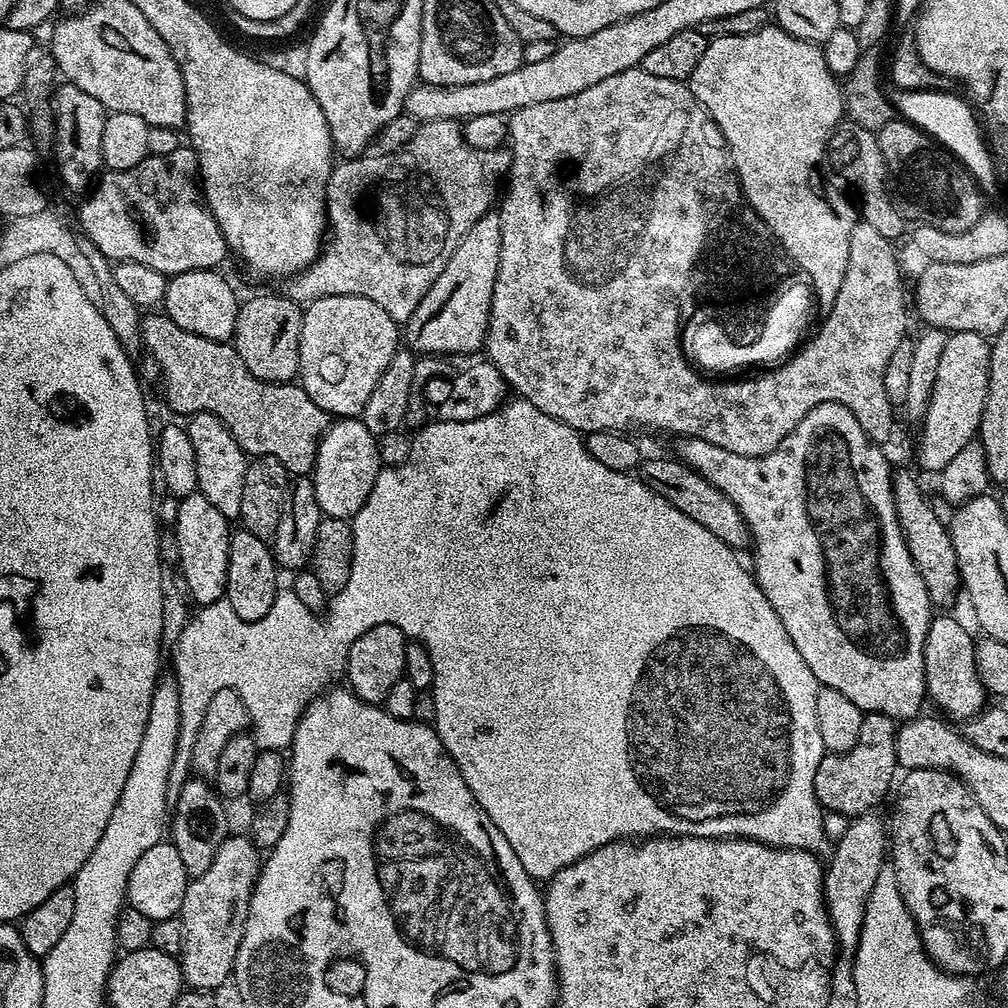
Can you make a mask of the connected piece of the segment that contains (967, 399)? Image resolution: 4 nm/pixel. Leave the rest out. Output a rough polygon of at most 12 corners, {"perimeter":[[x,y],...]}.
{"perimeter":[[949,335],[916,456],[938,474],[977,439],[992,349]]}

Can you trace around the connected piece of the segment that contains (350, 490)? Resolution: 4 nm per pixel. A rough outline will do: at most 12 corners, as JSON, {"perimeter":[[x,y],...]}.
{"perimeter":[[359,418],[329,423],[310,473],[324,516],[351,521],[382,467]]}

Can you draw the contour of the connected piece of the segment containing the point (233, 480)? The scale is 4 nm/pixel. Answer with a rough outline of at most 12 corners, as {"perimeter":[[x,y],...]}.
{"perimeter":[[209,412],[187,417],[198,490],[240,519],[249,457]]}

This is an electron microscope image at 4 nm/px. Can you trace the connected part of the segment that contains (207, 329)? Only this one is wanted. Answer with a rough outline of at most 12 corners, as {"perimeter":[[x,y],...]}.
{"perimeter":[[220,270],[171,277],[163,315],[231,341],[241,301]]}

